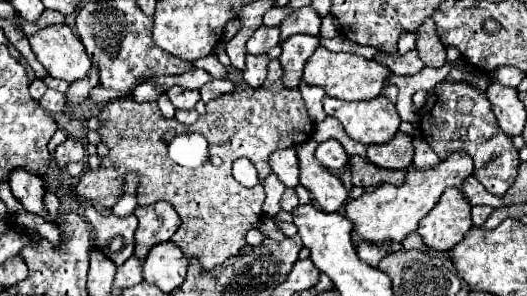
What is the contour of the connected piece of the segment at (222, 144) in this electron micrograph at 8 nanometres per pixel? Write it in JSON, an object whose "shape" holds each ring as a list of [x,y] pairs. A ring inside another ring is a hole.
{"shape":[[[271,60],[263,86],[251,88],[245,82],[237,84],[233,94],[225,94],[207,102],[205,114],[201,114],[199,120],[191,126],[185,126],[175,118],[165,120],[157,108],[157,102],[139,104],[131,96],[109,102],[99,112],[101,124],[97,128],[101,142],[109,148],[109,154],[101,160],[99,168],[89,168],[81,174],[79,182],[73,186],[77,200],[81,204],[109,210],[123,196],[127,174],[135,174],[139,178],[135,190],[139,206],[165,200],[177,210],[181,226],[173,234],[171,242],[183,250],[183,254],[189,258],[189,264],[199,262],[205,270],[211,270],[231,256],[241,254],[241,250],[247,246],[245,234],[253,230],[263,216],[261,206],[265,200],[265,190],[263,184],[253,188],[241,186],[231,174],[231,164],[237,158],[247,156],[257,168],[259,180],[263,180],[271,172],[271,152],[277,148],[303,144],[313,134],[313,124],[307,116],[299,90],[285,88],[281,74],[281,64]],[[181,132],[199,132],[207,138],[209,160],[201,168],[181,168],[167,156],[169,140]]]}

